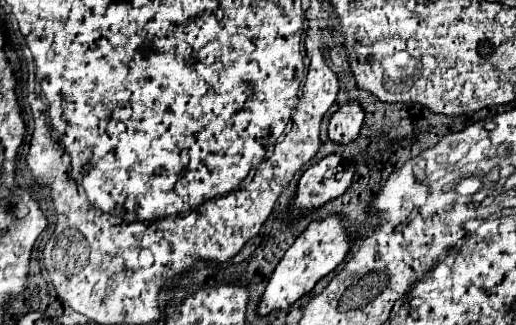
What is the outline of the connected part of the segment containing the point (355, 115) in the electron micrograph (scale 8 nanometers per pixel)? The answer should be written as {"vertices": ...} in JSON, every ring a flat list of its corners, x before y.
{"vertices":[[359,101,341,105,329,119,329,137,337,143,349,143,359,135,365,111]]}

